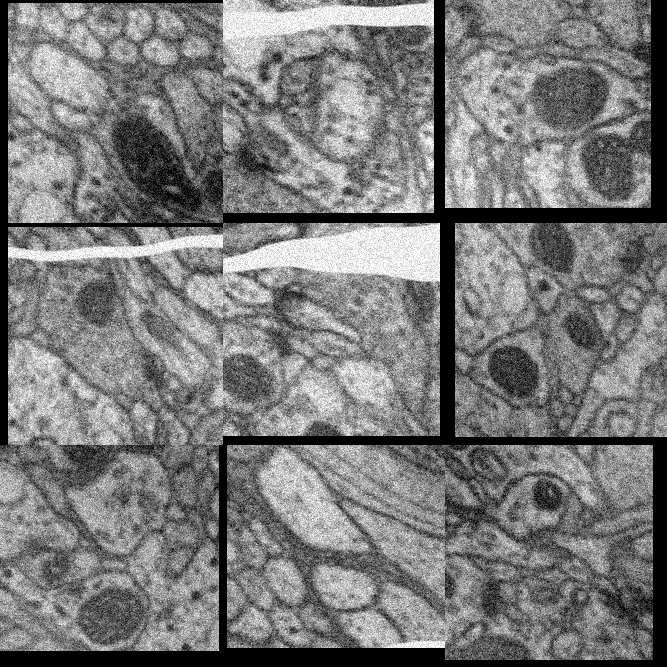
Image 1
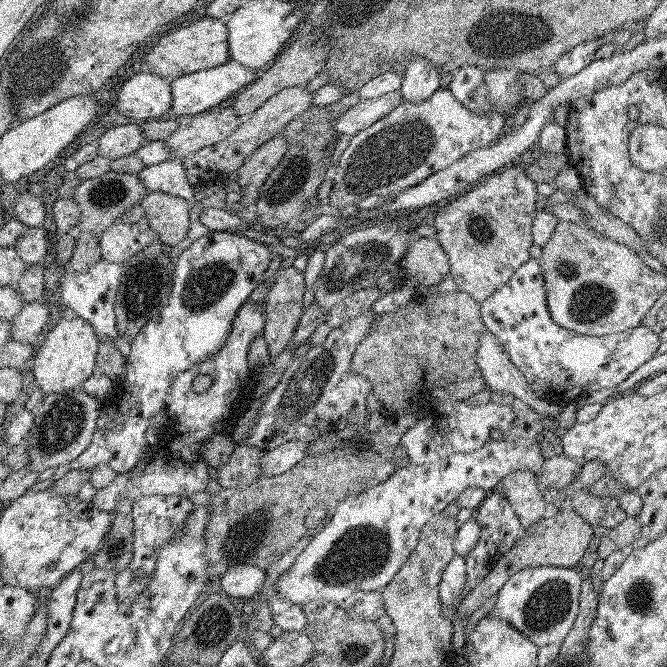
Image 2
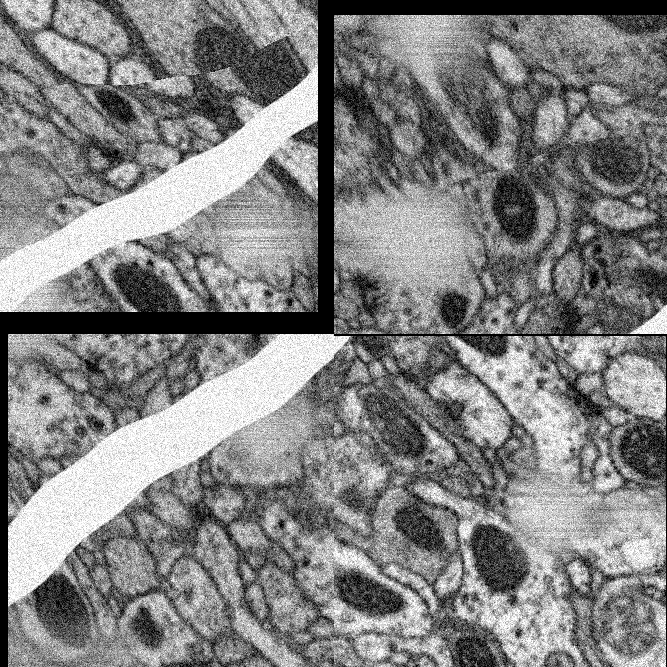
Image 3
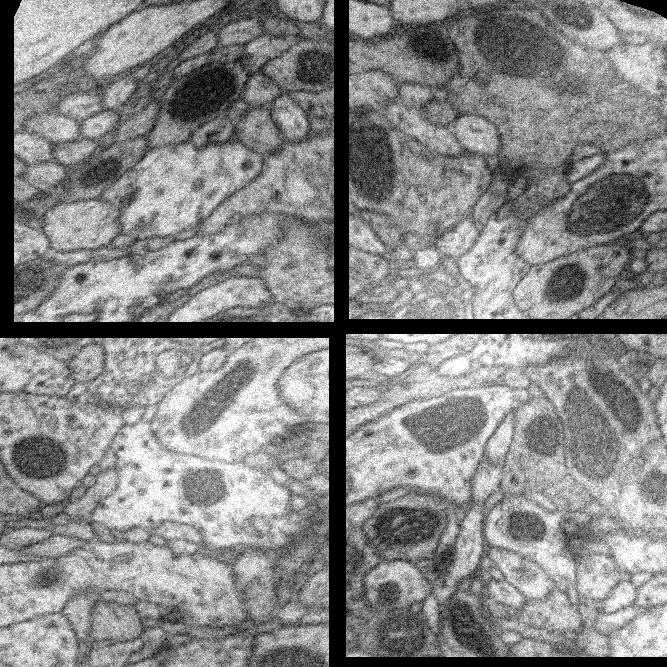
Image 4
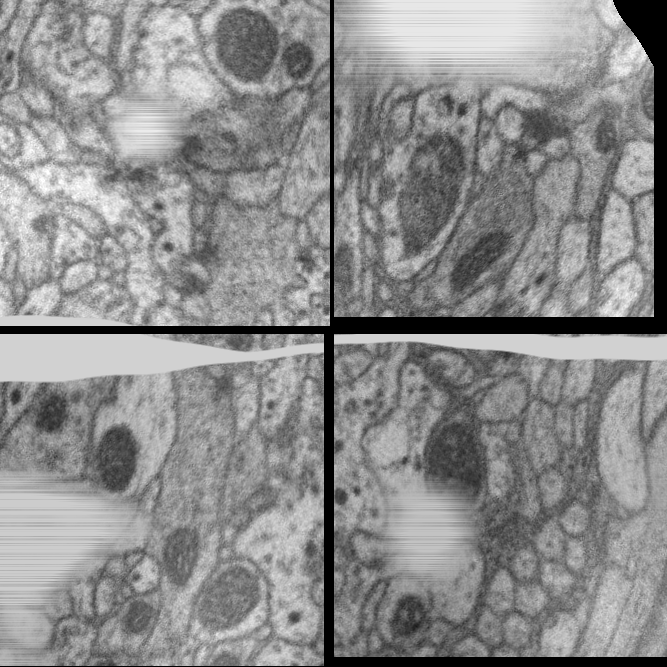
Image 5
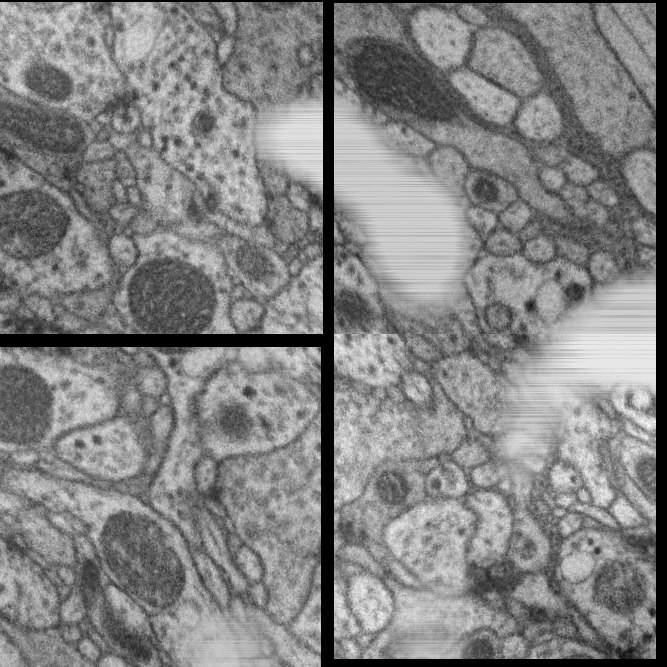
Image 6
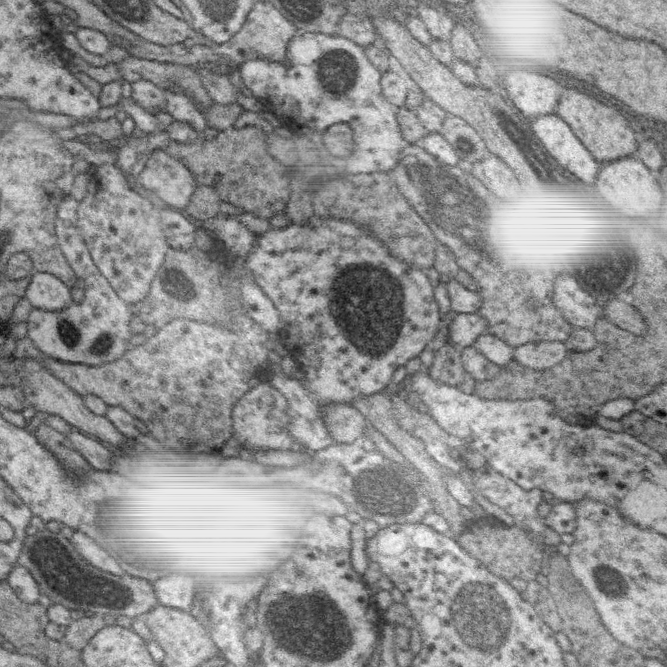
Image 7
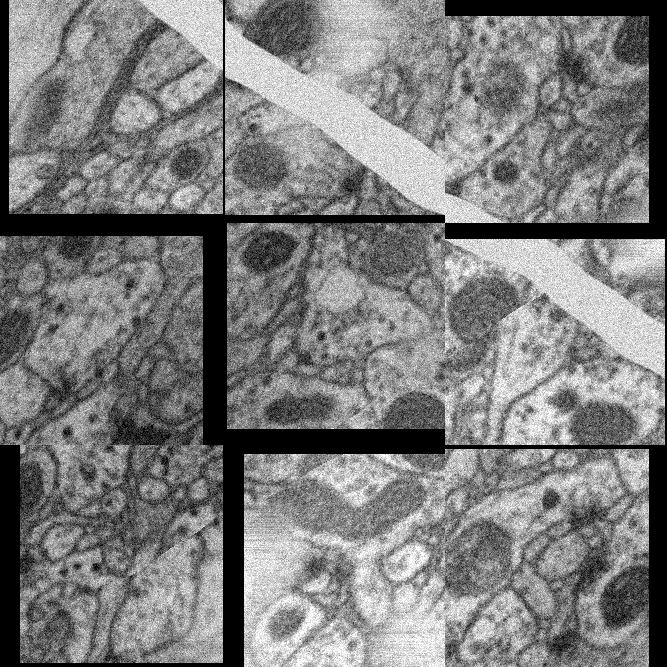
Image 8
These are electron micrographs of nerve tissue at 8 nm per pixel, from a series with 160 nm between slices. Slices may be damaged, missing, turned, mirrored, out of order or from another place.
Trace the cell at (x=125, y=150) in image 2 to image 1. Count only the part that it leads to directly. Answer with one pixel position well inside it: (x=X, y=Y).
(x=289, y=584)

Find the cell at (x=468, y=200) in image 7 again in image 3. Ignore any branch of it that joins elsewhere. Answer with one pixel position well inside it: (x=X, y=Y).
(x=0, y=127)

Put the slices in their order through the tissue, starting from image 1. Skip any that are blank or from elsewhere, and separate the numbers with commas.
1, 5, 2, 3, 4, 8, 6, 7

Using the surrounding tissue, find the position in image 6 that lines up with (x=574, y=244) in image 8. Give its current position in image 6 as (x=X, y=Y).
(x=108, y=261)

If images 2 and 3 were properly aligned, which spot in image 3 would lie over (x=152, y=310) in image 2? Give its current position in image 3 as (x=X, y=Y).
(x=534, y=342)

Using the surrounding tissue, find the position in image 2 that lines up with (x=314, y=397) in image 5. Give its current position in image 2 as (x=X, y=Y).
(x=282, y=370)

